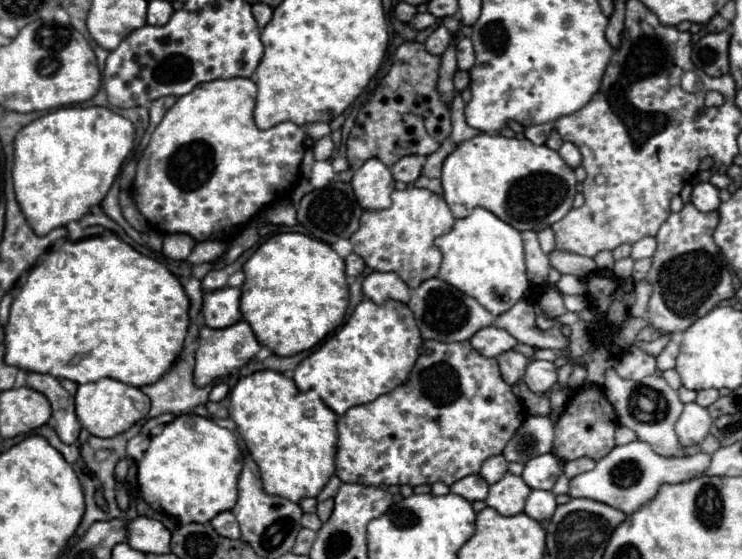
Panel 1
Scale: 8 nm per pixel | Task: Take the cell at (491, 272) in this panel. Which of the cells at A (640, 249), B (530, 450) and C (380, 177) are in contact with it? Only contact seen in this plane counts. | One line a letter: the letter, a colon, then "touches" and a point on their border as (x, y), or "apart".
A: apart
B: apart
C: apart

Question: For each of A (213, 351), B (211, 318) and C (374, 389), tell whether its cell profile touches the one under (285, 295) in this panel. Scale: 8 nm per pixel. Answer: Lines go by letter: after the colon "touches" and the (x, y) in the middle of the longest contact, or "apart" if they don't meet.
A: touches (252, 331)
B: touches (239, 303)
C: touches (327, 337)

